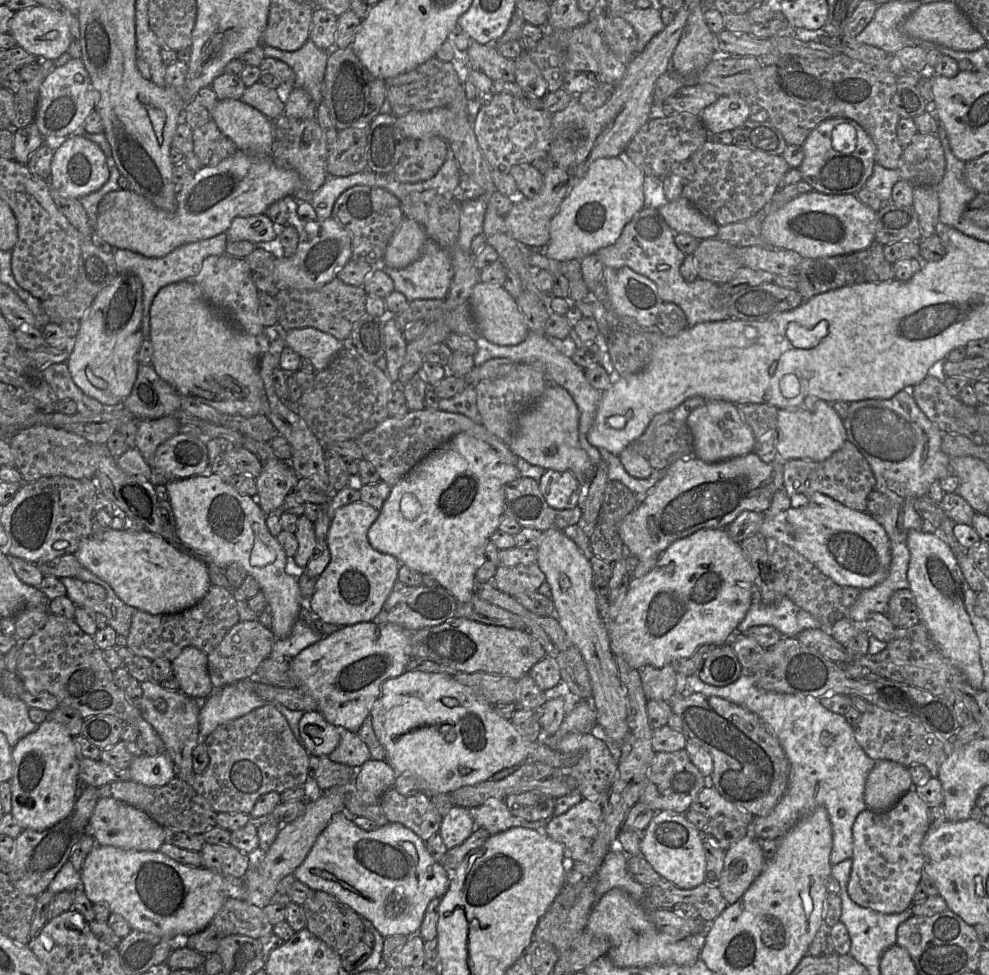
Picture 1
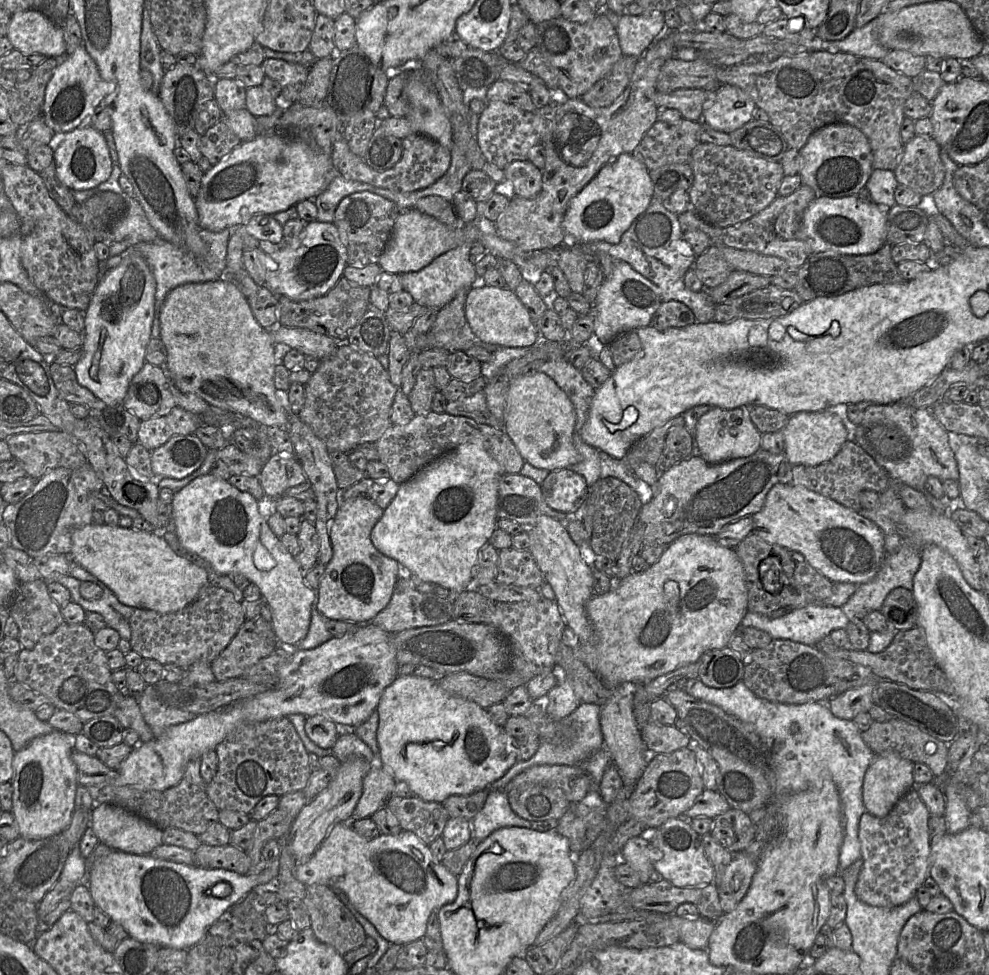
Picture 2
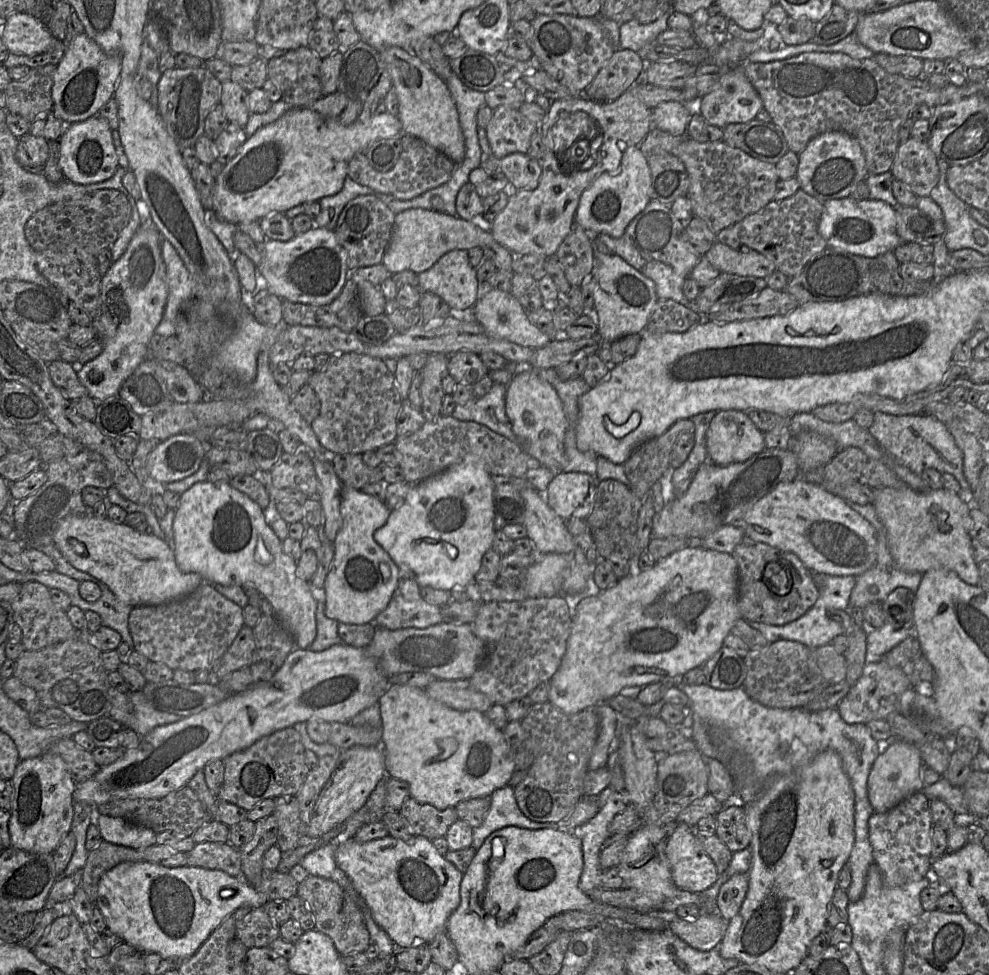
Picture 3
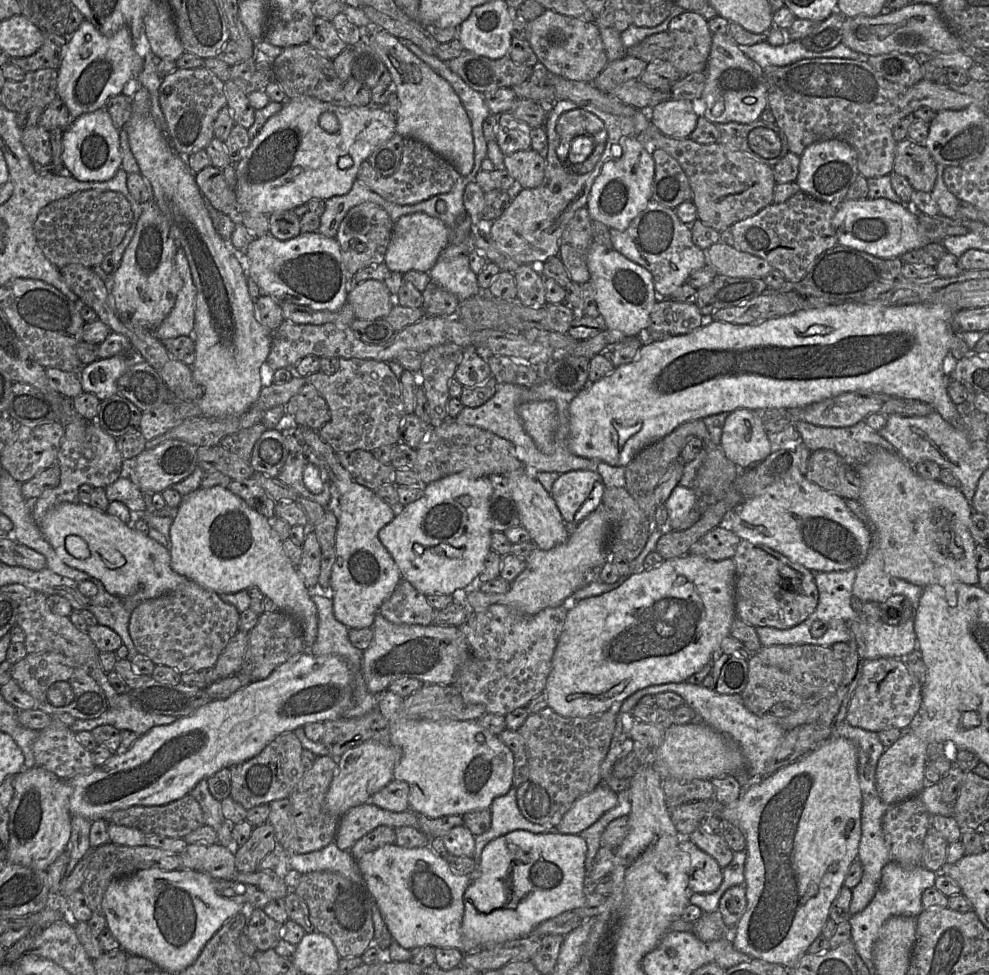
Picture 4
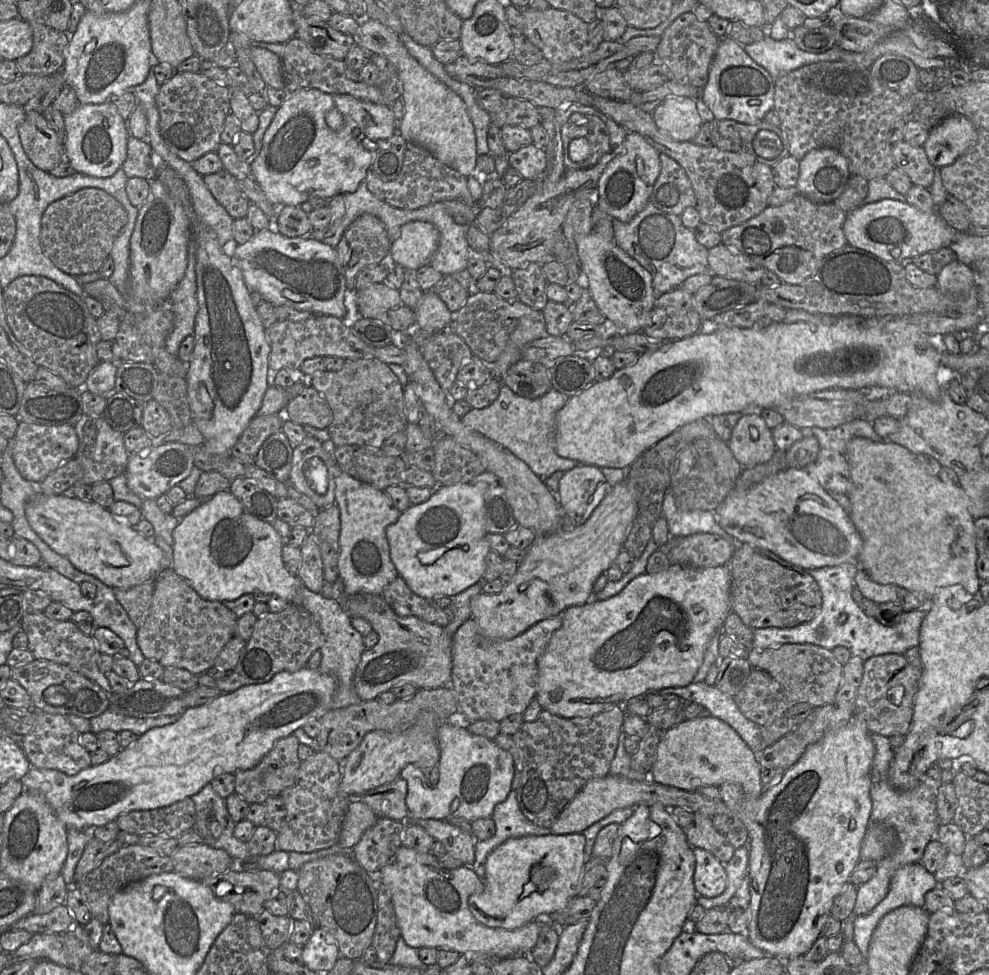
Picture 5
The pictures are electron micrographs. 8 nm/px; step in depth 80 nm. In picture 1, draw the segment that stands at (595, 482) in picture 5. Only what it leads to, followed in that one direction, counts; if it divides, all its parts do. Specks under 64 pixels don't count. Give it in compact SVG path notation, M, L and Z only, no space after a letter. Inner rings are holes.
M545 470L538 484L551 508L564 510L578 506L581 485L572 472Z

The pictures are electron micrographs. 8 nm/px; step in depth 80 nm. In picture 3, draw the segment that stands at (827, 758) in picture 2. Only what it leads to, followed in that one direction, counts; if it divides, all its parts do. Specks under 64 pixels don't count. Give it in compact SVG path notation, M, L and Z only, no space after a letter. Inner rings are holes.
M678 679L677 683L672 684L672 686L677 687L679 690L684 692L687 695L687 697L689 698L689 710L690 710L691 716L692 716L692 738L691 739L695 742L697 750L700 751L702 756L704 758L717 759L726 767L726 766L728 766L728 753L742 753L743 755L745 755L745 757L751 763L753 770L754 770L755 774L757 775L758 779L761 779L761 787L763 787L763 788L764 788L766 782L771 777L773 777L774 775L789 773L789 772L792 772L794 770L797 770L797 769L801 768L802 766L808 764L817 754L819 754L825 750L833 750L840 755L841 760L842 760L843 770L847 774L847 776L849 777L851 786L852 786L854 794L855 794L855 812L854 812L855 841L854 841L851 853L849 855L849 858L845 864L849 868L852 878L851 878L851 884L846 891L847 891L847 895L849 897L849 902L858 901L864 893L868 869L869 869L870 865L872 863L874 863L873 849L872 849L872 846L869 842L868 820L875 812L874 812L873 807L872 807L872 805L868 799L867 781L868 781L868 776L869 776L869 773L870 773L871 768L873 766L873 763L874 763L875 759L877 758L877 756L880 754L880 752L883 748L883 744L880 744L879 742L877 742L872 737L869 728L865 724L846 723L841 718L841 716L839 715L836 708L828 708L828 709L825 709L822 711L816 711L816 712L809 712L809 711L804 710L803 708L793 708L793 709L768 708L766 706L763 706L762 704L754 701L753 699L751 699L743 687L739 687L739 688L736 688L733 690L719 690L719 689L714 689L711 686L703 685L703 684L699 684L699 685L681 684L681 683L679 683L679 679Z

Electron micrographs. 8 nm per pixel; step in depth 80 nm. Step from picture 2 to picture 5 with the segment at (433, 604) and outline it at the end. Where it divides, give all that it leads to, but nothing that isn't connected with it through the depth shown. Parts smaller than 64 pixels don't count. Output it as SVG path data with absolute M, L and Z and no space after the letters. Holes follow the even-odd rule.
M399 575L381 593L390 608L401 617L422 618L430 601L415 594Z

